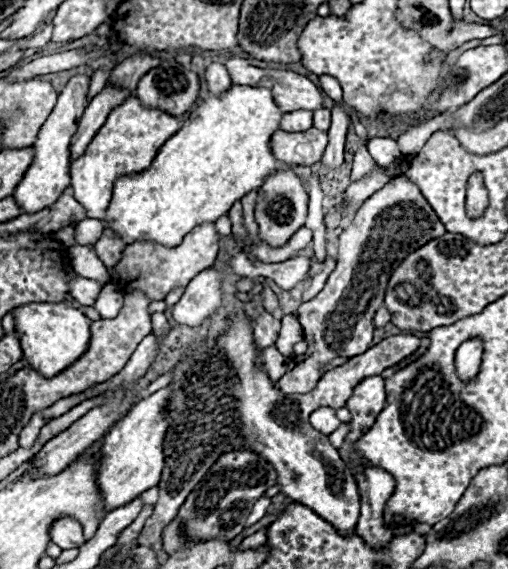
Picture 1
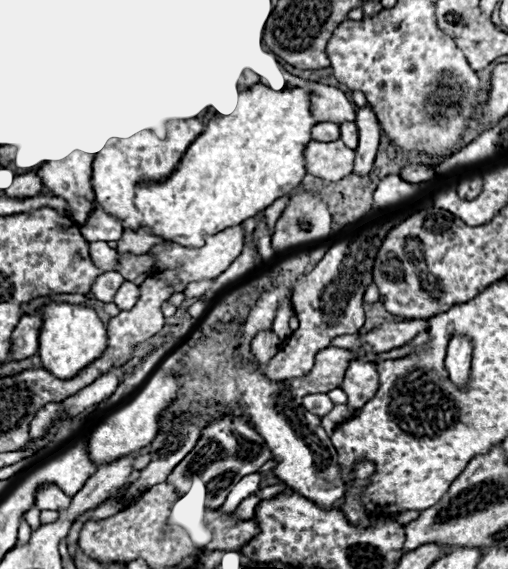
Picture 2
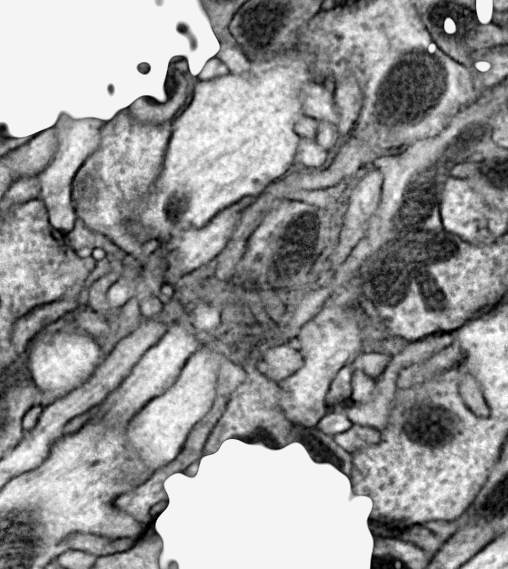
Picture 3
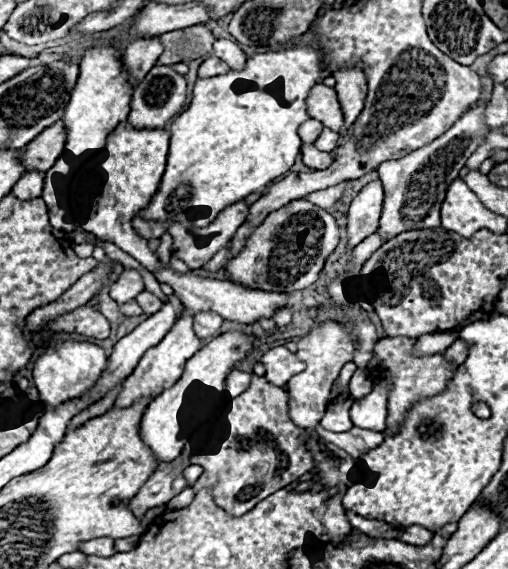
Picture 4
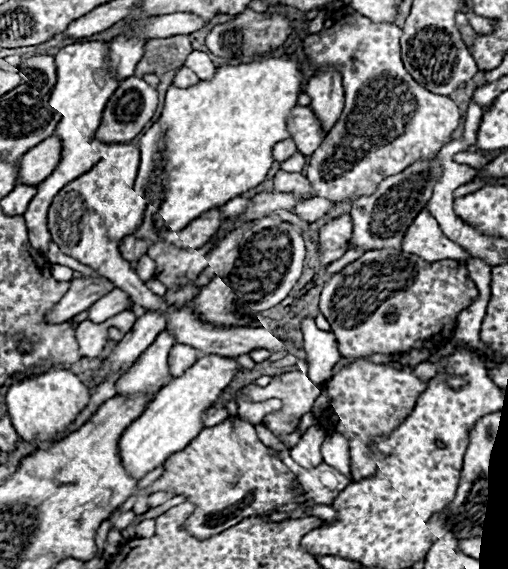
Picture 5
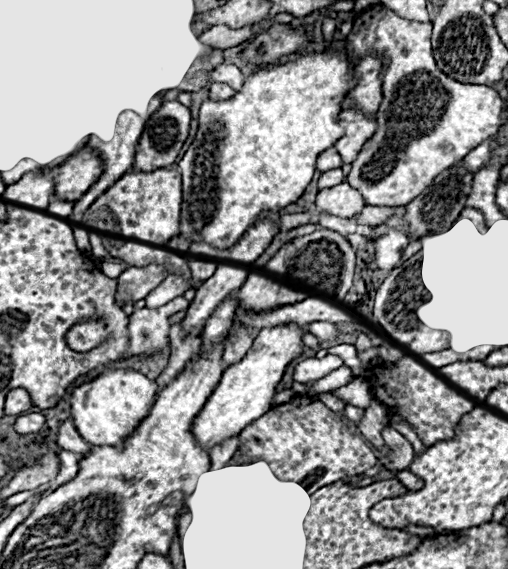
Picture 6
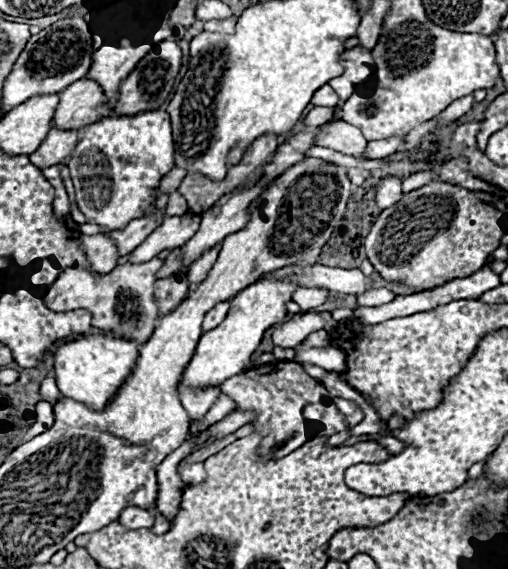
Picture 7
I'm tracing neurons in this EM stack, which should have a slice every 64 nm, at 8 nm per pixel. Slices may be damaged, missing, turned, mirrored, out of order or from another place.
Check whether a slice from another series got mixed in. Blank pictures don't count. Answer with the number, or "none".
none

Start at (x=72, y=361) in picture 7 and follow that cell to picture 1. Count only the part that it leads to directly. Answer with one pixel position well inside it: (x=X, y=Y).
(x=52, y=335)

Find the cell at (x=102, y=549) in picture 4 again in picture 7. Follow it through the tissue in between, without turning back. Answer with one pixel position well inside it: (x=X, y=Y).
(x=133, y=518)

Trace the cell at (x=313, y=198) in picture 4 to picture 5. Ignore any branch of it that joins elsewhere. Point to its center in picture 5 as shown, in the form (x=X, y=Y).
(x=310, y=209)

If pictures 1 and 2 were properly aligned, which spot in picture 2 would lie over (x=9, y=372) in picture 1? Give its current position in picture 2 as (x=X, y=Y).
(x=21, y=364)

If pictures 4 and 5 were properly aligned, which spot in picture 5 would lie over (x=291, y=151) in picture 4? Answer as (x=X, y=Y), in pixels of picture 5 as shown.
(x=259, y=169)

